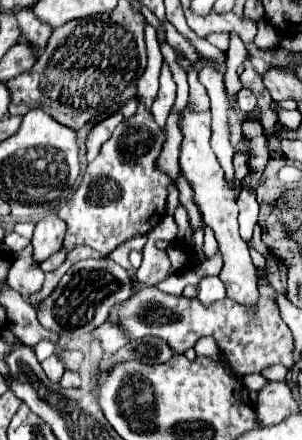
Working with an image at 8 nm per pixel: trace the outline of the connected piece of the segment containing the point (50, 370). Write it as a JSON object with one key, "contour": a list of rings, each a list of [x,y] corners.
{"contour":[[[54,354],[42,362],[42,368],[44,368],[46,376],[48,376],[54,384],[58,384],[58,382],[60,382],[60,378],[62,378],[64,370],[62,370],[62,364],[58,362],[58,358],[54,358]]]}

